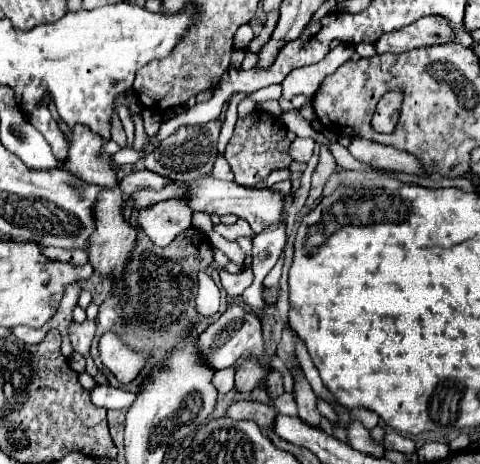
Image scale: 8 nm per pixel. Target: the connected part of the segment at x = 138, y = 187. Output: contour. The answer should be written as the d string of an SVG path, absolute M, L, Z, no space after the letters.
M148 169L136 171L136 173L132 173L132 175L128 175L128 177L124 177L120 181L122 193L126 197L136 193L136 191L162 191L162 187L166 187L170 183L172 183L170 179L166 179L166 177L162 177L162 175L154 173L154 171L148 171Z

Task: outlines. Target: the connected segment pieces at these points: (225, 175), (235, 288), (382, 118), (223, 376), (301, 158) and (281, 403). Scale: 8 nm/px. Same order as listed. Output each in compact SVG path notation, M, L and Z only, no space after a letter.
M218 154L214 163L213 177L217 179L231 179L234 180L234 174L230 169L230 166L224 155Z
M246 267L246 269L244 269L242 273L238 273L238 275L232 275L232 273L228 273L226 269L220 269L218 273L220 273L220 279L222 279L222 287L228 291L230 297L242 295L242 291L244 291L246 287L250 287L252 281L254 281L254 275L252 275L252 269L250 269L250 267Z
M390 91L382 101L378 103L378 109L372 119L372 127L380 133L388 133L394 129L400 113L400 103L402 103L402 91Z
M246 352L234 363L232 367L215 372L214 377L212 378L212 383L214 383L218 393L226 394L234 388L236 369L250 356L251 353Z
M294 139L290 145L290 157L298 163L306 163L312 157L314 139Z
M284 392L282 395L275 398L273 402L278 413L292 417L298 415L296 402L292 393Z

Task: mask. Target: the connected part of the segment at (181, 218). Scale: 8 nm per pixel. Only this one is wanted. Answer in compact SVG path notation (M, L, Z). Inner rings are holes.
M186 195L160 201L150 209L142 209L138 225L146 231L154 245L166 247L180 231L188 229L192 221L192 207Z

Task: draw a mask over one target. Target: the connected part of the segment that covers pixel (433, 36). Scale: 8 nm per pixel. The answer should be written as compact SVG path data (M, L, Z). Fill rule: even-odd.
M426 15L412 25L406 25L398 31L390 31L378 39L378 53L404 53L428 45L444 45L456 39L454 25L442 15Z

